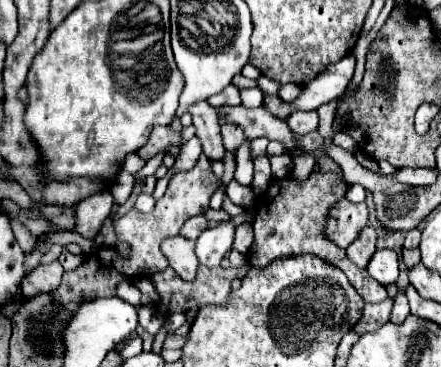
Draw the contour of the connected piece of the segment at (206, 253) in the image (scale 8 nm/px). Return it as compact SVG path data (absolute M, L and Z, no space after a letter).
M231 220L221 222L215 228L207 228L197 238L197 246L195 246L195 254L197 254L199 262L207 268L219 266L221 260L225 258L225 254L231 250L233 234L235 234L235 226L231 224Z

